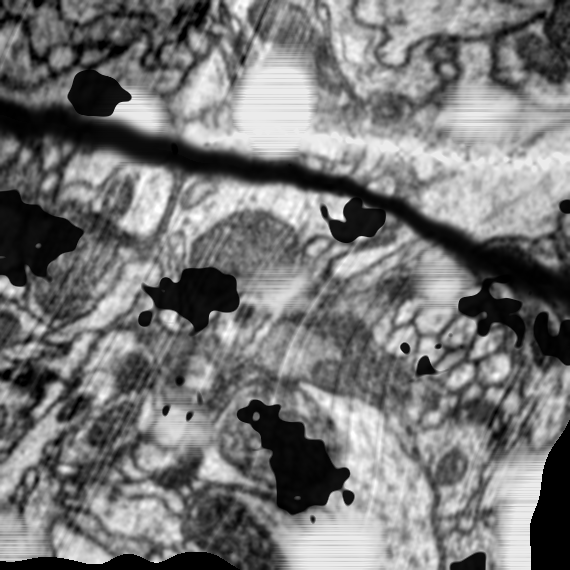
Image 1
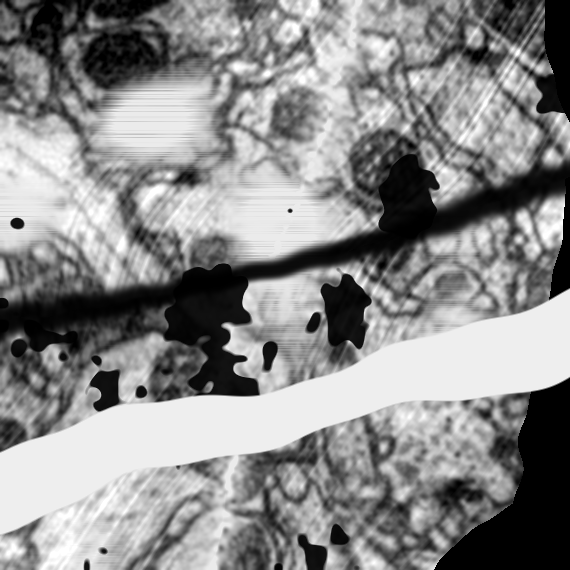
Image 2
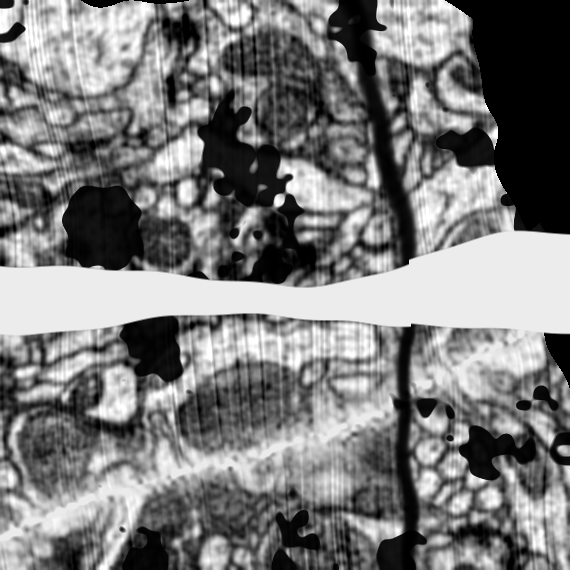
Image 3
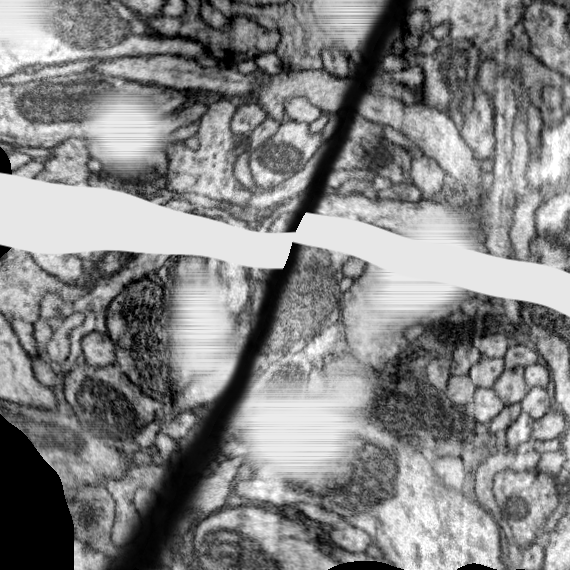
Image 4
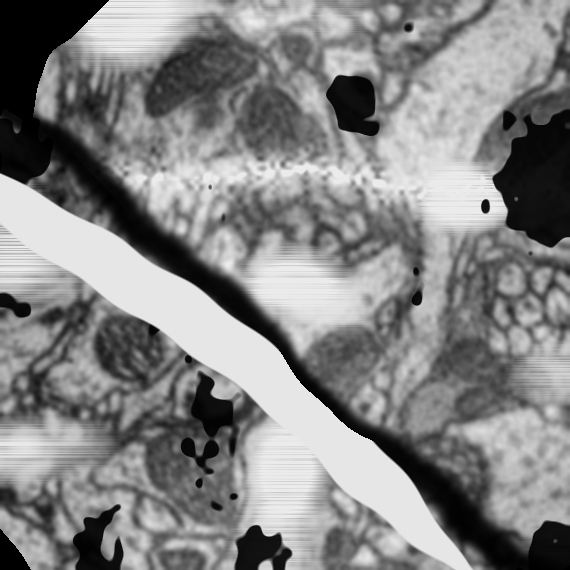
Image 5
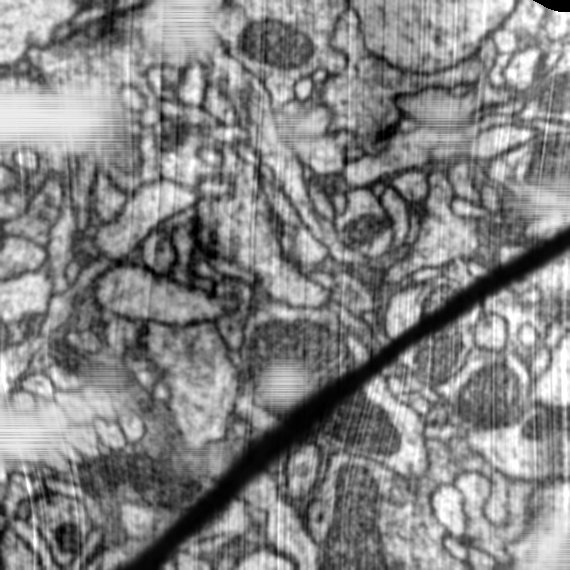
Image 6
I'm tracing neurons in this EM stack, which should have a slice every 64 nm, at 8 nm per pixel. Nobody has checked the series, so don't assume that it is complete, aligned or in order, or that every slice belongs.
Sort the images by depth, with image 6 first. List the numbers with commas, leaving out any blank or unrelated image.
6, 4, 3, 1, 5, 2

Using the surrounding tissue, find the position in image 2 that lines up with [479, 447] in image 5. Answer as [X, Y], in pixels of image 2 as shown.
[145, 374]

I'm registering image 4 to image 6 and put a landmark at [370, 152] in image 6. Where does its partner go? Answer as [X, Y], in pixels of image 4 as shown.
[292, 89]

